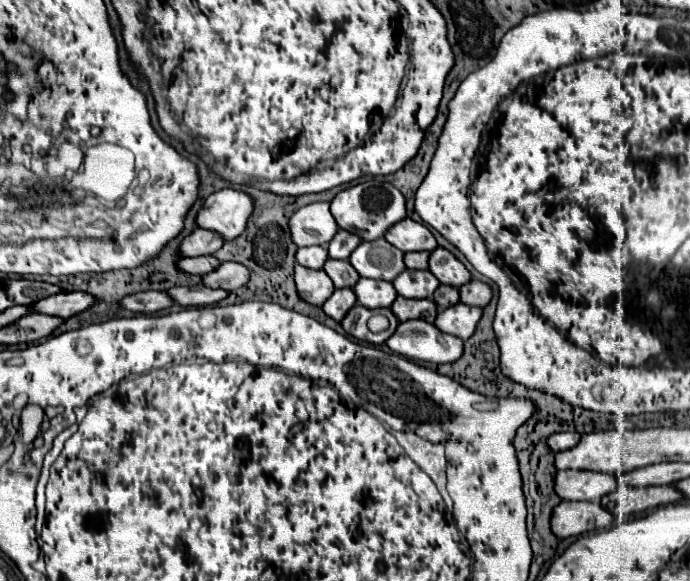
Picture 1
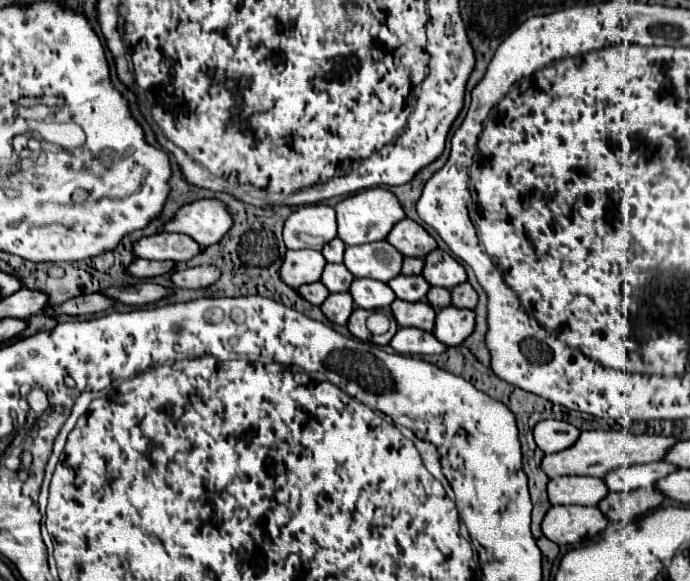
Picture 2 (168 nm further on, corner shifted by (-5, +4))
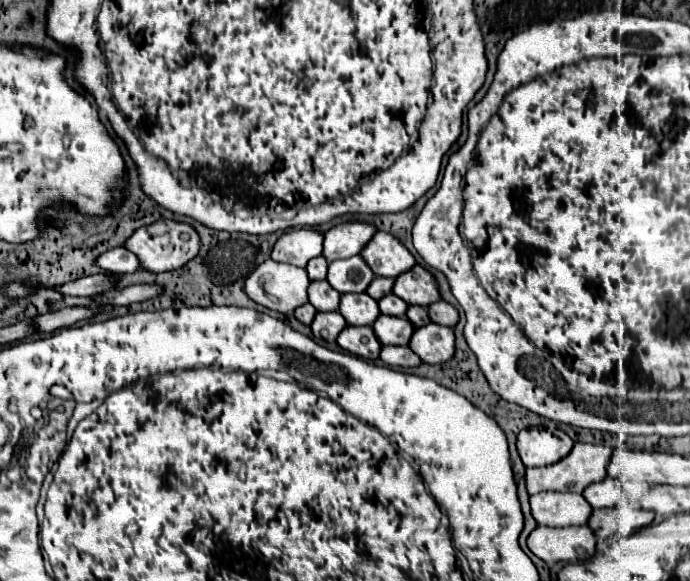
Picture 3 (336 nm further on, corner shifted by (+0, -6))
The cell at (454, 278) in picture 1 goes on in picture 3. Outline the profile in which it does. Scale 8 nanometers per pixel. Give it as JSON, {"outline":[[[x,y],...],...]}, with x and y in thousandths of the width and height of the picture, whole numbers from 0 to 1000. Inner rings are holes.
{"outline":[[[609,454],[580,472],[574,478],[574,492],[568,503],[586,513],[591,523],[606,523],[606,527],[623,527],[632,516],[638,516],[638,499],[629,472]]]}

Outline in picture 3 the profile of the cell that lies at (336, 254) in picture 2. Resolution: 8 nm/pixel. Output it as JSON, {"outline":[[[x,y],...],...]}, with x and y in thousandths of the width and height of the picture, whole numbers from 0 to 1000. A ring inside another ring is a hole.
{"outline":[[[458,441],[443,458],[449,482],[470,482],[475,472],[475,448],[470,441]]]}

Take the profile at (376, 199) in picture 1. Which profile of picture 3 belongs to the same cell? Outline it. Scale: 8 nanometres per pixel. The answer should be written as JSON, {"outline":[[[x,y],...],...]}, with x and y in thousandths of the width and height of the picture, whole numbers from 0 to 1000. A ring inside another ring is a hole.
{"outline":[[[507,379],[487,386],[478,392],[470,406],[470,441],[475,451],[484,451],[490,444],[507,444],[528,430],[528,423],[539,413],[539,403],[545,403],[548,392],[528,379]]]}

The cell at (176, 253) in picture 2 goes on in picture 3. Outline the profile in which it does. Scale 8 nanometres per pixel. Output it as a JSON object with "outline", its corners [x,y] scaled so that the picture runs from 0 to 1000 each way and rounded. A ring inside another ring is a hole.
{"outline":[[[174,423],[174,427],[162,427],[157,434],[151,434],[142,444],[142,458],[151,461],[154,468],[162,472],[183,472],[183,468],[200,468],[206,461],[203,448],[197,437],[191,437],[186,427]]]}

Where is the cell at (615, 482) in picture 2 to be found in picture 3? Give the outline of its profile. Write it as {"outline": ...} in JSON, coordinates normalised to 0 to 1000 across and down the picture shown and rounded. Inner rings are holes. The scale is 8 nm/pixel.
{"outline":[[[875,823],[872,830],[855,833],[843,854],[858,874],[887,874],[890,871],[890,823]]]}

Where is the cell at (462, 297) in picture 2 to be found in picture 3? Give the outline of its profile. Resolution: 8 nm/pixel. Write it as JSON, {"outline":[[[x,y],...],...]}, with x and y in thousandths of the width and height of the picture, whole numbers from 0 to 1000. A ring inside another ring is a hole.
{"outline":[[[635,516],[629,523],[620,527],[620,540],[623,540],[623,551],[632,554],[632,558],[643,558],[643,561],[661,561],[664,551],[667,551],[667,540],[664,534],[643,520],[643,516]]]}

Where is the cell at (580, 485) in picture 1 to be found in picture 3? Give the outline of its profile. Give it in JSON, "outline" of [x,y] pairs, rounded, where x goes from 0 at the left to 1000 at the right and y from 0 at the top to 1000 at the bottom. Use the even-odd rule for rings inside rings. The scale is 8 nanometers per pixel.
{"outline":[[[783,847],[768,854],[771,888],[788,905],[832,905],[849,902],[858,871],[843,850],[832,847]]]}

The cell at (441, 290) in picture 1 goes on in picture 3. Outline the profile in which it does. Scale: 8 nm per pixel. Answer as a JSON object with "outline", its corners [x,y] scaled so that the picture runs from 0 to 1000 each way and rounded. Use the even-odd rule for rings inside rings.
{"outline":[[[591,527],[588,547],[591,547],[594,554],[600,554],[600,561],[603,561],[603,565],[617,561],[617,558],[623,554],[623,547],[620,547],[620,534],[617,534],[614,527]]]}

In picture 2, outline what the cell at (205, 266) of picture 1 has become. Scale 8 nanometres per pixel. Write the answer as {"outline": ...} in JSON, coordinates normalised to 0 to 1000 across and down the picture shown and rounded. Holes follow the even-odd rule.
{"outline":[[[193,448],[193,454],[187,454],[184,468],[196,478],[219,478],[228,472],[242,472],[248,468],[251,451],[216,451],[216,448]]]}

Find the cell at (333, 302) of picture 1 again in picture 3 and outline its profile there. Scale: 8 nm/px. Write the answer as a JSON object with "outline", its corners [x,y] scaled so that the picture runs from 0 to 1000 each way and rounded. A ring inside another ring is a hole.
{"outline":[[[461,537],[455,554],[449,558],[458,582],[472,589],[484,589],[487,578],[501,565],[501,551],[493,537]]]}

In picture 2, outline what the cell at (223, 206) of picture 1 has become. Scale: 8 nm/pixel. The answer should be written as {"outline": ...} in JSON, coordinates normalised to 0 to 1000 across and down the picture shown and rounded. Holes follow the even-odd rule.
{"outline":[[[286,344],[262,355],[254,372],[233,389],[233,399],[259,399],[280,410],[291,427],[320,413],[338,389],[335,368],[317,344]]]}

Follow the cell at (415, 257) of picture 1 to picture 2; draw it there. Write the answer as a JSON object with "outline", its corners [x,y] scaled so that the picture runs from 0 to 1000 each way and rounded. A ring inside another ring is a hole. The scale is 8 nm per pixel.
{"outline":[[[584,444],[584,458],[581,458],[581,472],[587,475],[604,475],[613,465],[613,448],[610,444]]]}

